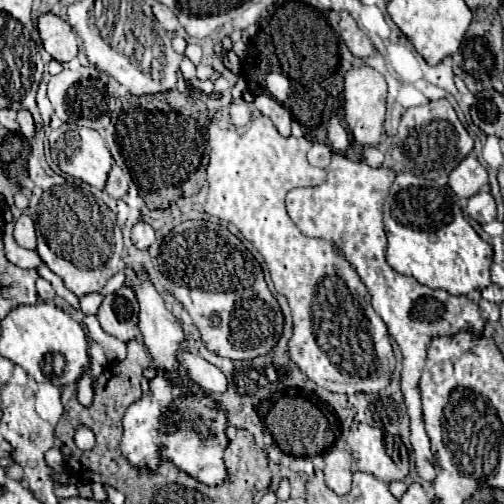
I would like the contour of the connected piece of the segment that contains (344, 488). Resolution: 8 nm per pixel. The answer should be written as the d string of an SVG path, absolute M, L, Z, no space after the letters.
M331 446L325 454L325 484L339 496L351 490L351 454Z

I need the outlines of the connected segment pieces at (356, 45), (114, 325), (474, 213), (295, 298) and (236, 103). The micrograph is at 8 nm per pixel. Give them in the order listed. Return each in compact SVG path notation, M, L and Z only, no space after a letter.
M341 12L341 38L355 58L367 58L373 54L371 38L363 30L359 30L357 22L347 12Z
M121 286L117 292L107 294L99 306L97 320L107 334L123 342L139 338L141 332L137 326L137 300L133 290Z
M479 192L479 194L475 194L473 198L469 198L467 214L469 214L469 218L473 218L473 220L479 222L479 224L493 222L495 216L497 216L493 196L491 196L489 192Z
M265 116L253 120L249 128L237 132L235 128L219 128L217 124L209 124L209 164L204 186L197 193L205 196L203 218L205 222L227 227L226 223L233 222L239 232L257 248L263 256L271 280L275 284L277 294L285 296L293 316L293 334L287 344L289 360L317 386L335 392L335 394L379 394L391 382L391 374L395 370L395 356L393 346L389 340L389 332L381 316L373 310L369 290L353 270L353 266L345 260L345 256L337 250L333 242L323 238L307 238L301 230L293 224L285 210L285 194L297 186L319 186L327 172L321 168L313 168L307 162L309 152L307 138L283 138L273 122Z
M233 100L227 110L229 110L227 116L229 116L229 124L231 124L231 126L241 128L241 126L245 126L245 124L249 122L249 118L251 118L251 110L249 110L249 106L247 106L245 100Z

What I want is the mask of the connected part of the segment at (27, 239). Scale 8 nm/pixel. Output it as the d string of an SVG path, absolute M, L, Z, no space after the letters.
M21 214L17 220L15 220L15 230L13 230L13 236L15 236L15 242L21 246L21 248L27 248L27 250L35 250L35 226L33 226L33 220L27 216L27 214Z

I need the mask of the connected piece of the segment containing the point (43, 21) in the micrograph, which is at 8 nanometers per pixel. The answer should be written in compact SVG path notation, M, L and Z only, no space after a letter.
M47 12L41 14L37 20L39 36L43 42L43 48L61 64L71 62L77 56L77 36L73 28L61 20L57 14Z

